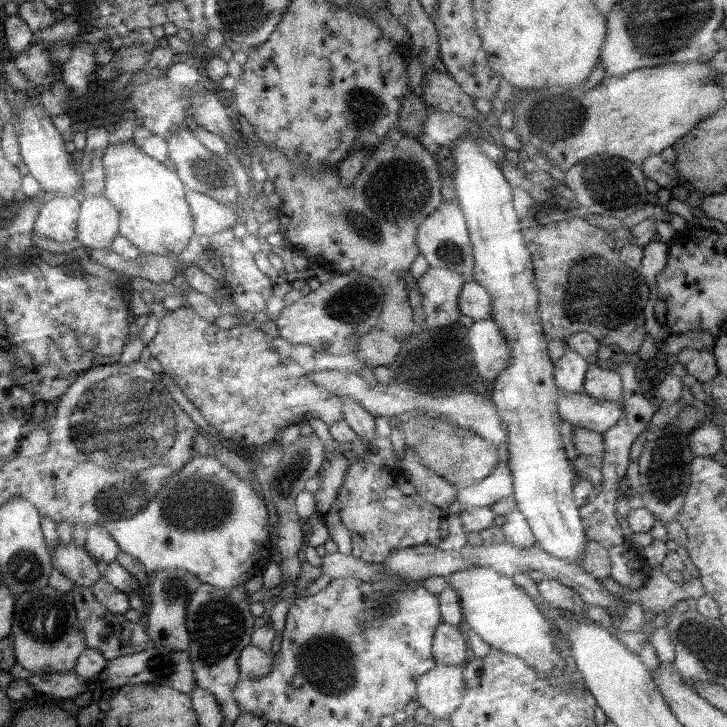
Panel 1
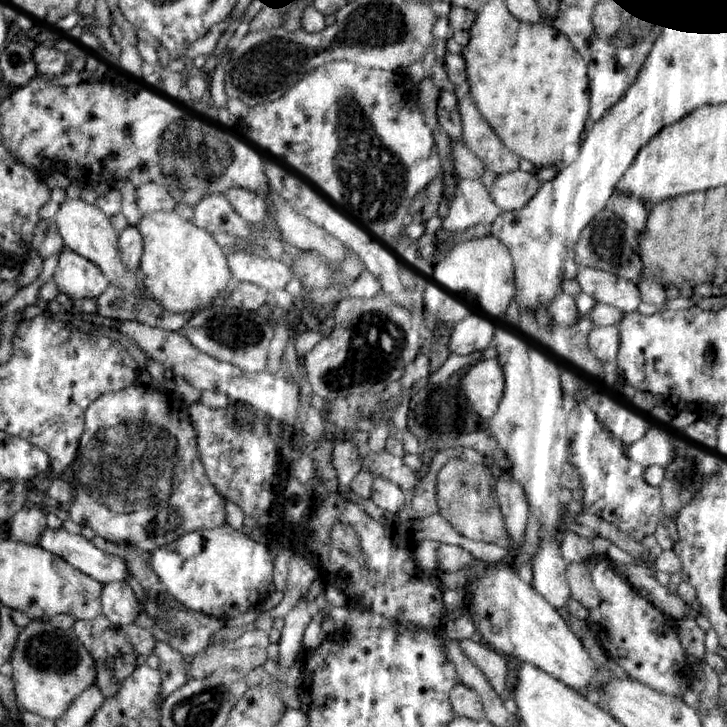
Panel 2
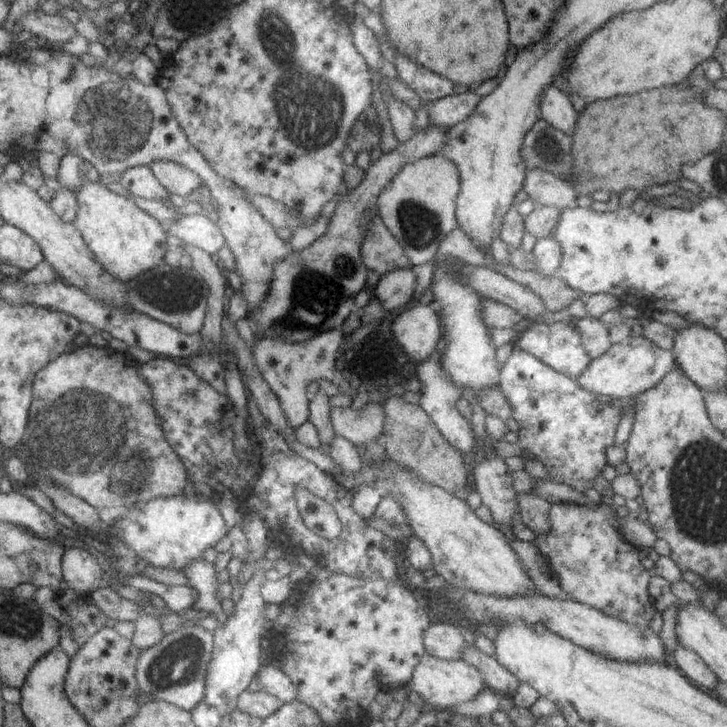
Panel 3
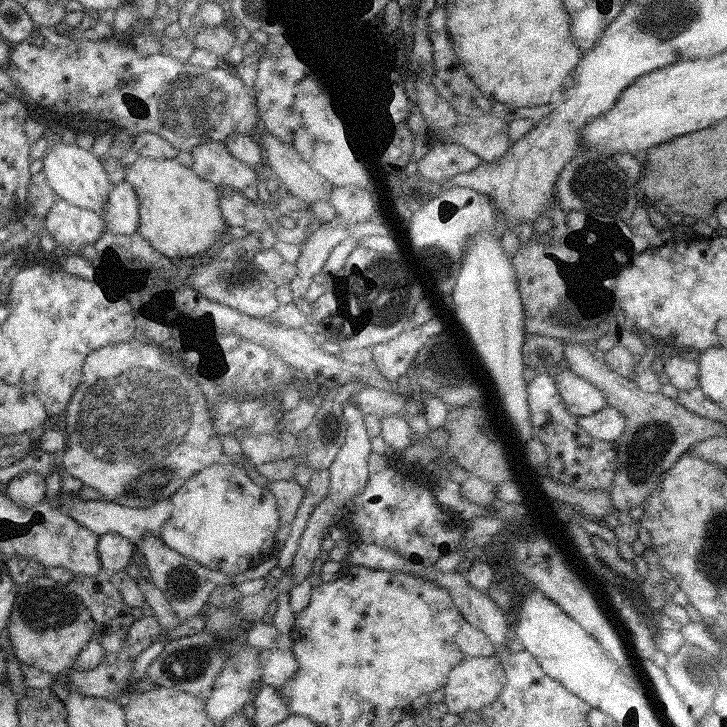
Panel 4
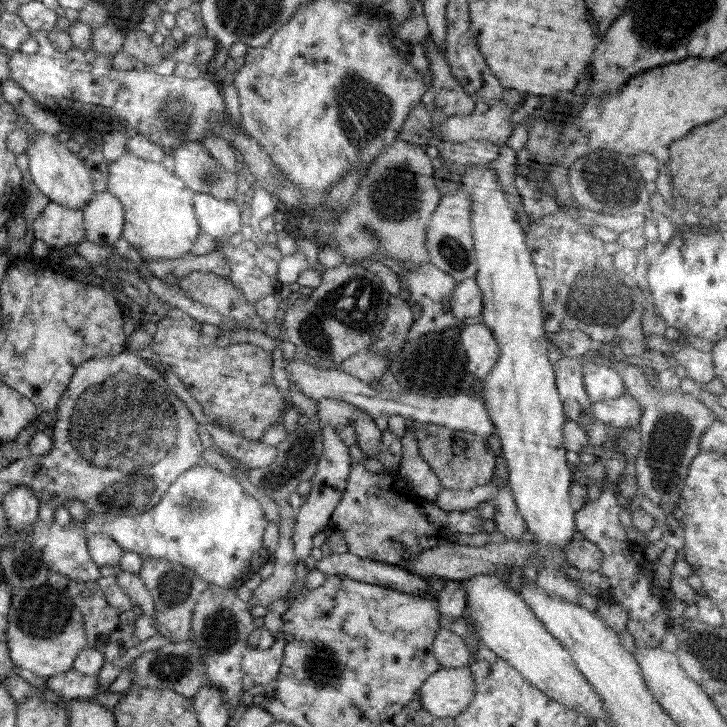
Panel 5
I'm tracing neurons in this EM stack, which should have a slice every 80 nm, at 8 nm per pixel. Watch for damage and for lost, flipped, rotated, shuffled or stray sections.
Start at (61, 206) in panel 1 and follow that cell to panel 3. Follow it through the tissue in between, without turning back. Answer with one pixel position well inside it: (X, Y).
(11, 243)

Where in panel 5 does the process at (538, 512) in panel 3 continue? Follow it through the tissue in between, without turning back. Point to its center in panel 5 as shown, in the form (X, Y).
(582, 554)

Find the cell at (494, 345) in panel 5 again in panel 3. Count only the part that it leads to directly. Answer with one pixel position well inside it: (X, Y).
(419, 331)

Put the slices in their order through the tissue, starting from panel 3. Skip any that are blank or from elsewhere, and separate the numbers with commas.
3, 2, 4, 5, 1

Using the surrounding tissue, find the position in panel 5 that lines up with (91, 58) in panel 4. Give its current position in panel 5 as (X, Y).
(80, 64)

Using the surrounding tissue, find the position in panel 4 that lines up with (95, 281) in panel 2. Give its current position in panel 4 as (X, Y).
(93, 232)

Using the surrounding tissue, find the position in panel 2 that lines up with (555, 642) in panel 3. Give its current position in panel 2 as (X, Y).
(589, 714)

